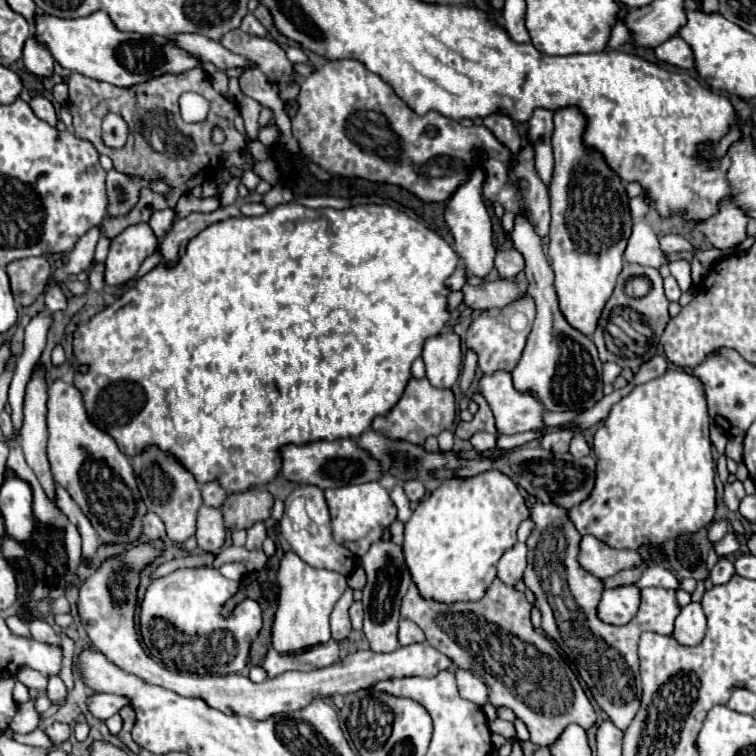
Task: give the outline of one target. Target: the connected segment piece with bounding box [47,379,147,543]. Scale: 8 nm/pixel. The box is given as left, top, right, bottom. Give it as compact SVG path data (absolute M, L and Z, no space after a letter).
M55 379L49 383L47 393L47 457L55 481L79 503L103 541L135 543L141 535L141 517L147 507L137 489L129 457L119 451L109 433L103 433L87 417L83 395L73 383Z

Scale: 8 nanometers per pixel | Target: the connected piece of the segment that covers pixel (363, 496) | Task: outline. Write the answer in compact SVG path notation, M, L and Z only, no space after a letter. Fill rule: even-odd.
M379 481L325 489L325 499L331 513L335 541L351 549L351 553L355 553L357 557L363 557L363 553L367 553L367 549L375 541L379 541L383 537L383 531L397 519L397 507L393 505L387 489L379 485Z

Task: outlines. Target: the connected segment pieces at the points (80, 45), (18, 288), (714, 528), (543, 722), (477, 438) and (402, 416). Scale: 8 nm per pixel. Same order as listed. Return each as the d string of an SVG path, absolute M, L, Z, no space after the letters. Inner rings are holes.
M95 11L81 19L35 15L35 37L39 37L39 43L49 49L61 67L97 81L113 83L117 87L133 87L163 73L183 73L199 65L195 57L177 49L165 37L119 31L103 11Z
M27 257L7 265L11 291L21 305L31 305L47 287L51 267L45 257Z
M713 521L711 525L709 525L709 539L713 541L713 543L717 543L717 541L721 541L723 539L723 535L727 533L727 523L725 521Z
M495 579L483 599L475 603L439 603L421 597L415 583L401 603L401 617L415 621L427 635L427 643L445 653L459 669L471 671L489 689L489 703L505 705L523 719L531 743L549 747L569 723L589 729L595 711L577 676L557 653L553 643L531 625L531 605L525 593Z
M479 431L471 437L471 443L475 449L479 451L487 451L487 449L493 449L497 445L497 437L491 435L491 433L485 433L485 431Z
M427 377L411 379L399 403L387 413L373 419L373 429L383 431L391 439L407 439L411 443L425 443L429 435L439 435L455 425L455 397L451 389L435 389Z

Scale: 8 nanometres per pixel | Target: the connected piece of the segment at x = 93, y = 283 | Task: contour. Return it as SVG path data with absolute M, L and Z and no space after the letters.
M95 263L95 267L89 271L89 289L101 293L105 287L105 281L103 281L103 265L101 263Z

